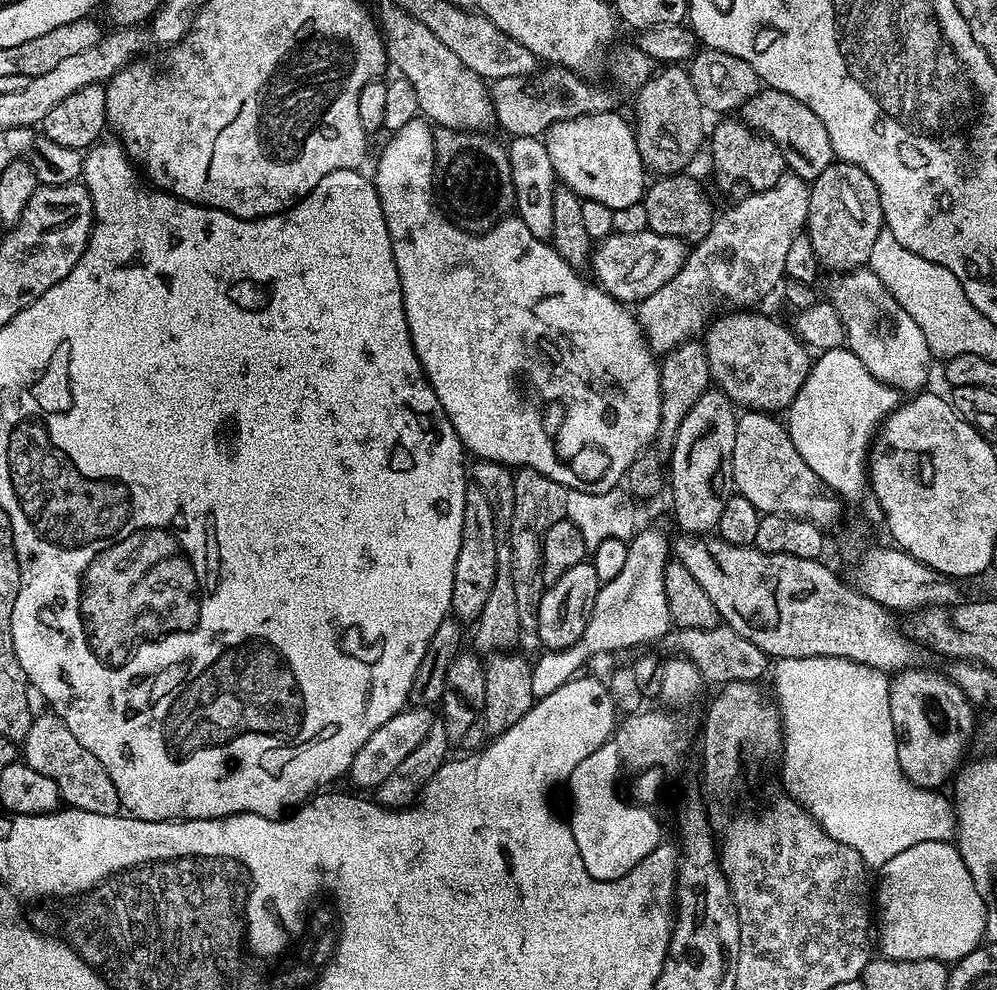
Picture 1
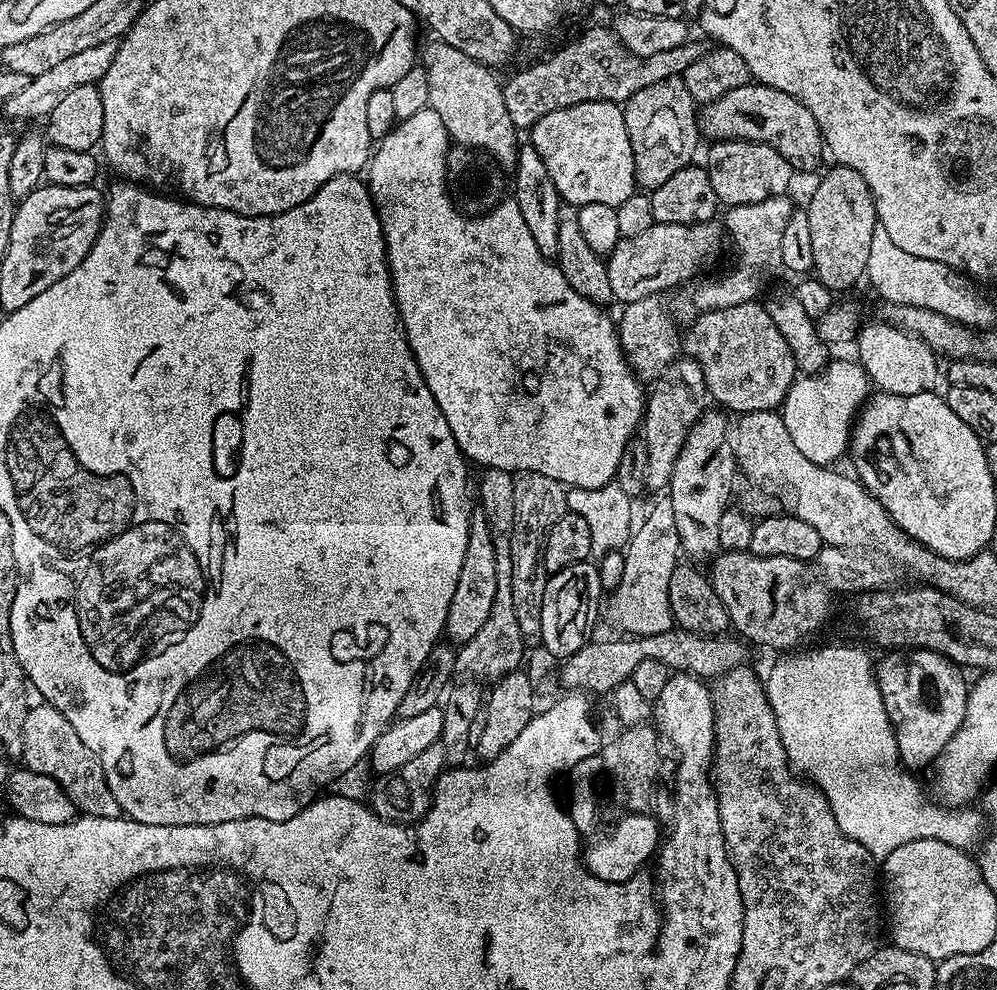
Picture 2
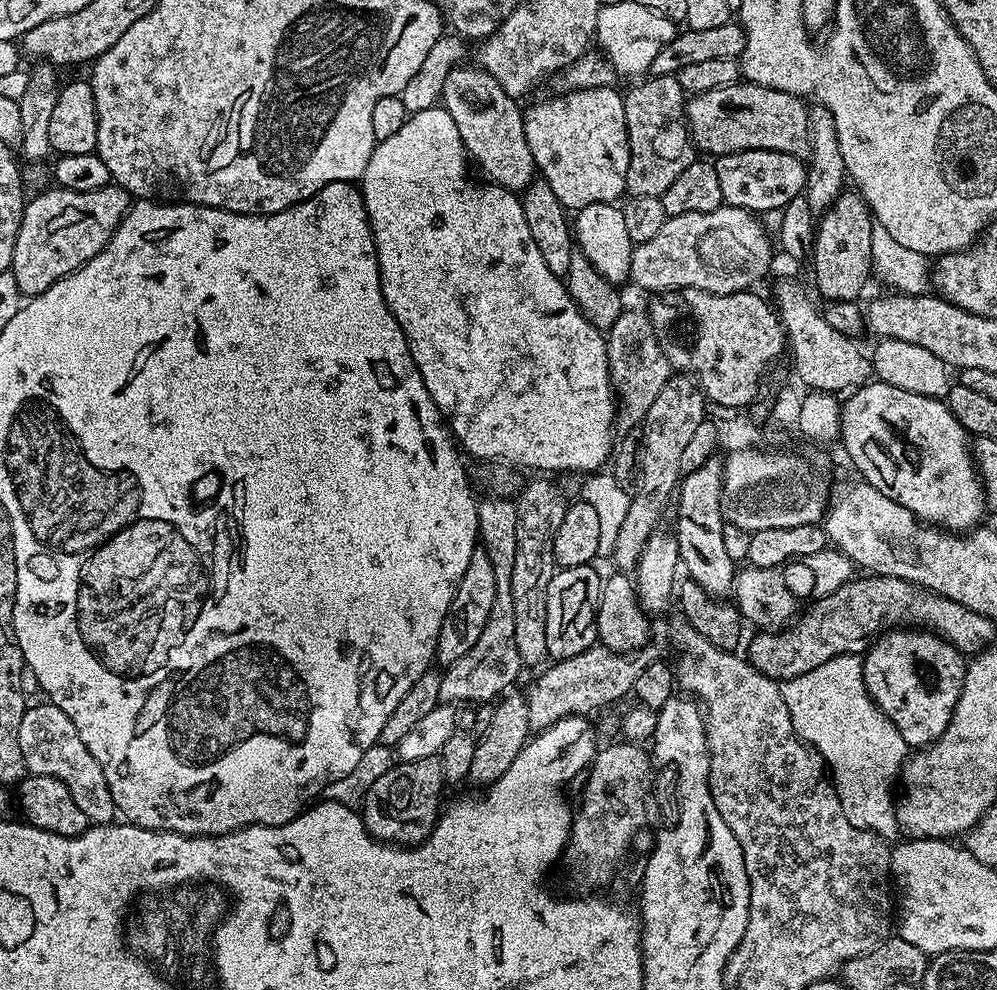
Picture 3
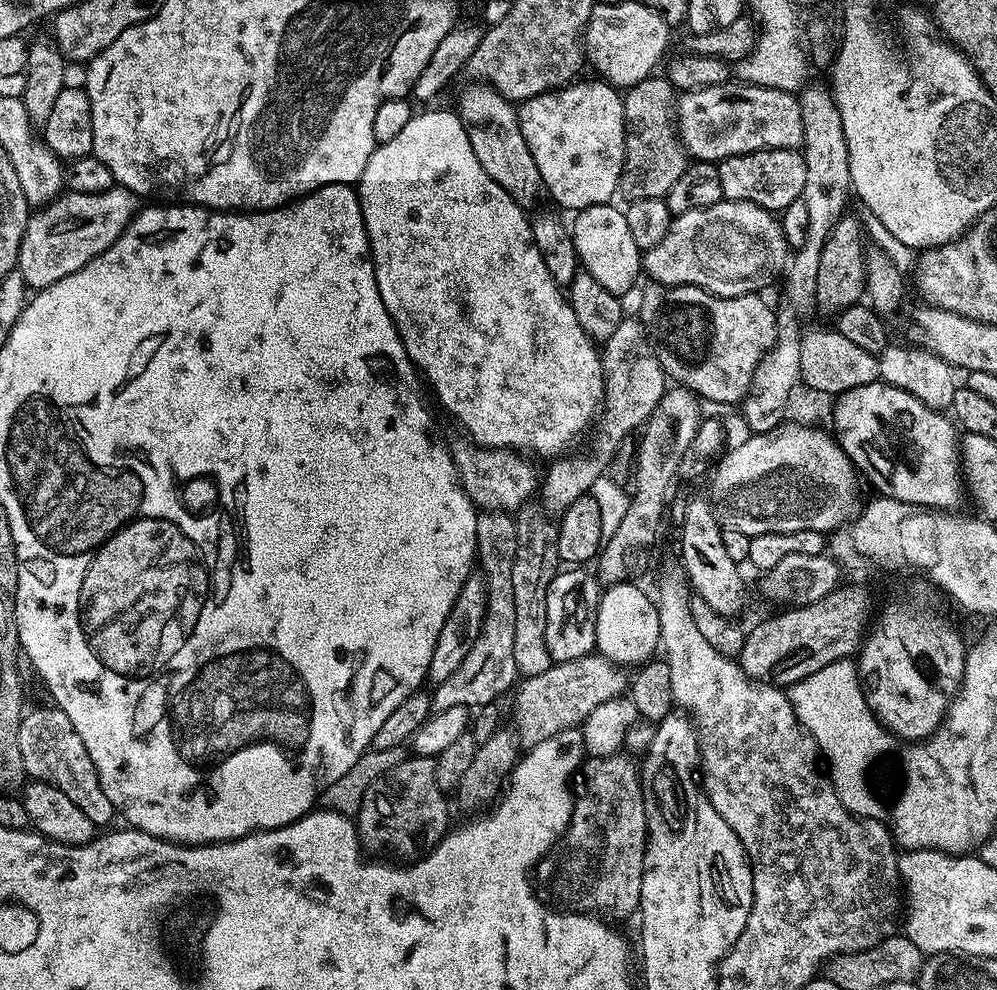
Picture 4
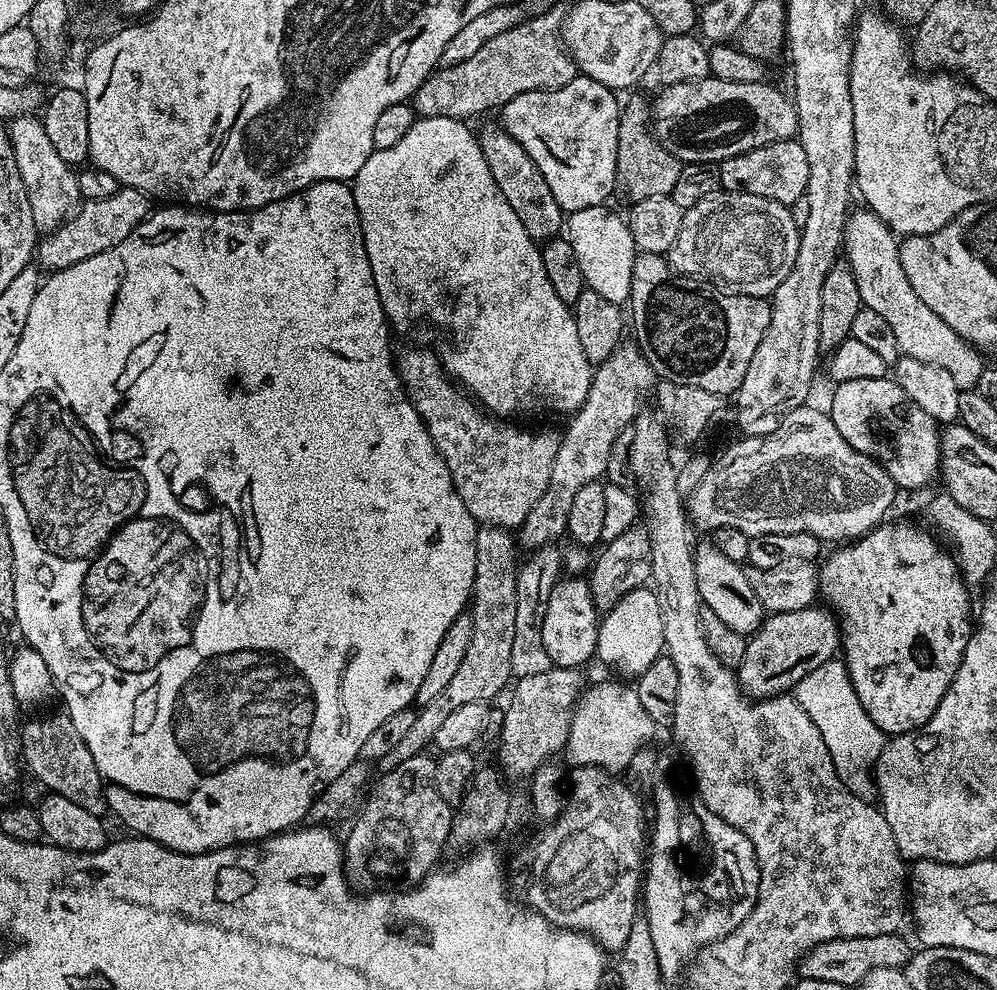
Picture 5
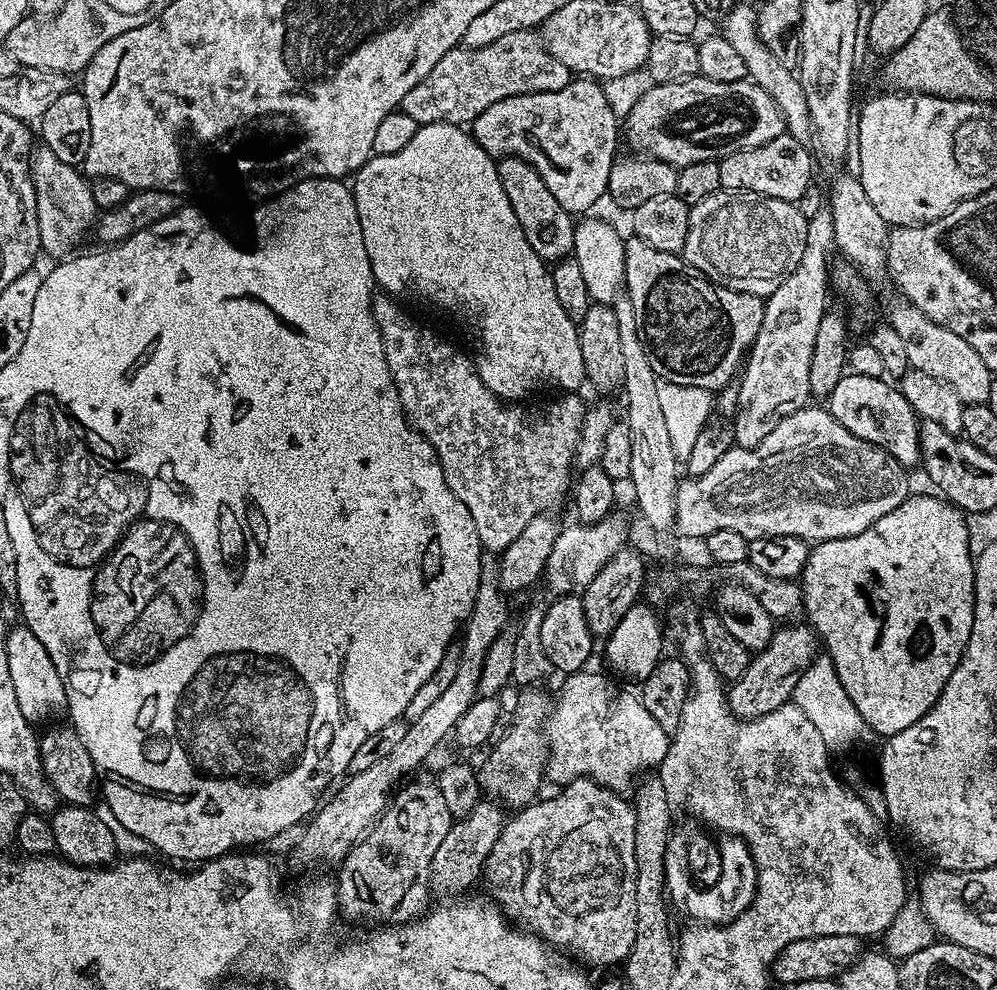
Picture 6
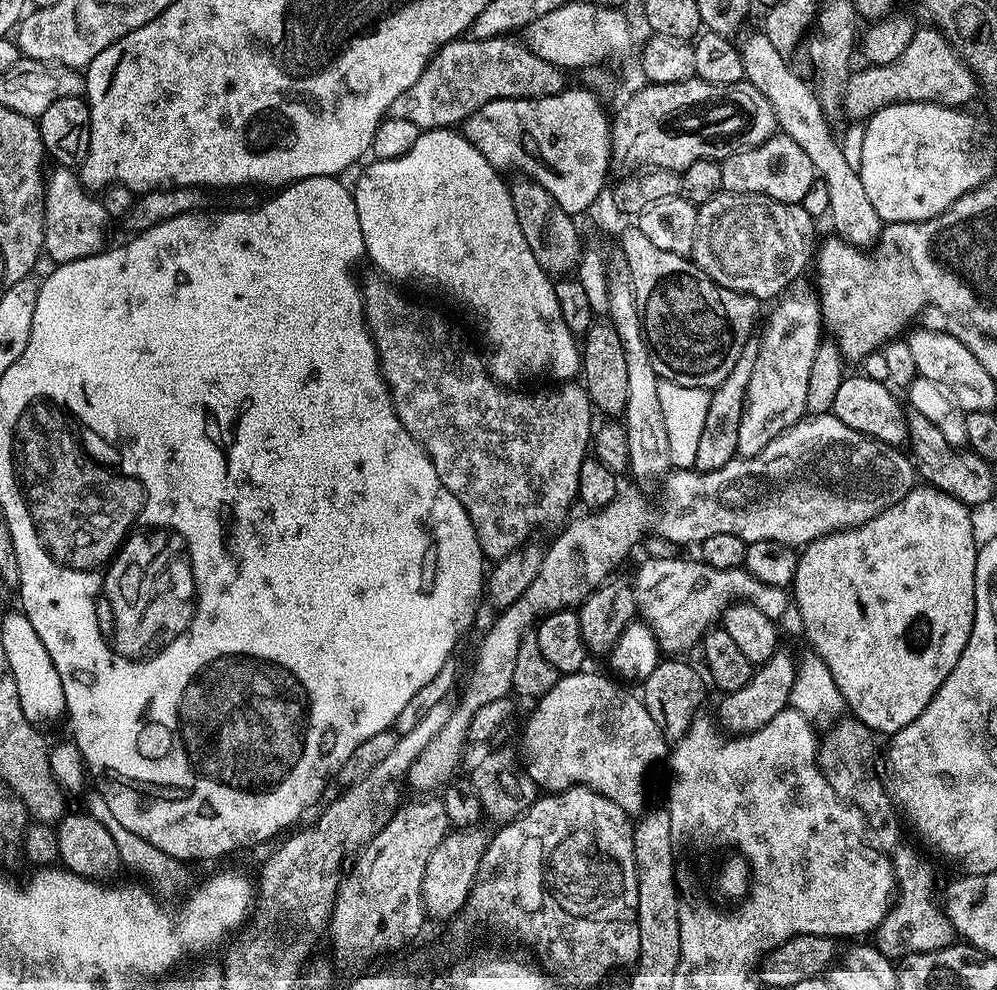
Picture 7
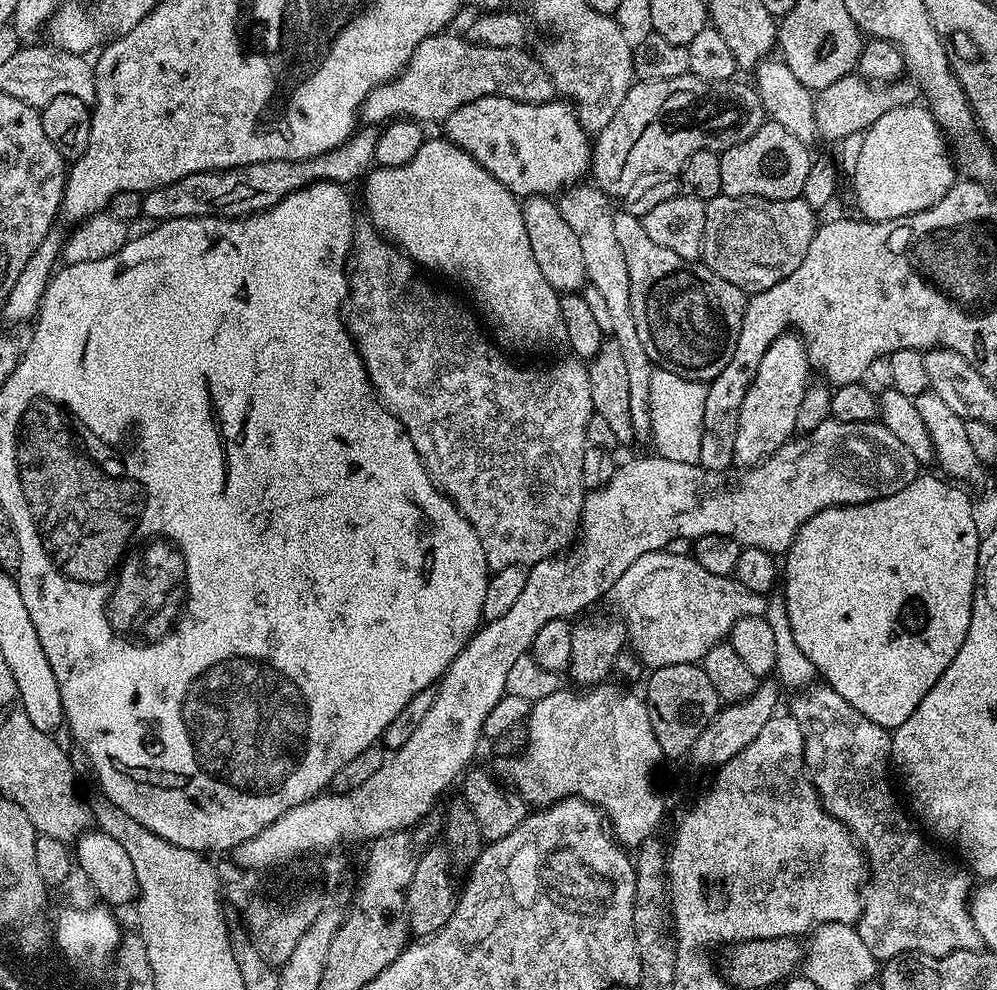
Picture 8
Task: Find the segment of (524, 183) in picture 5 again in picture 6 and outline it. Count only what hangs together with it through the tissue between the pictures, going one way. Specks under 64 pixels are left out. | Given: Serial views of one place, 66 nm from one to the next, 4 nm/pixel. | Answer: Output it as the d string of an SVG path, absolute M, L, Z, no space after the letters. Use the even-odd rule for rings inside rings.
M517 156L503 157L497 163L498 178L502 178L502 186L506 190L506 198L510 198L510 206L514 206L514 214L518 214L518 226L522 226L522 234L526 234L526 242L534 246L534 254L538 254L545 262L559 262L573 255L574 234L576 225L573 213L567 212L550 194L546 182L542 182L542 174L534 170L525 160Z

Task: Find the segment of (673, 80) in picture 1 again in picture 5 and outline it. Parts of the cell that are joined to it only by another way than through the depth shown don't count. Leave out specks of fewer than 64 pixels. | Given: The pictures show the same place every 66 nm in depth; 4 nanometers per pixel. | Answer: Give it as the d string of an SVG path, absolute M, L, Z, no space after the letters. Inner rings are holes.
M634 96L623 103L618 126L618 151L615 155L615 195L627 205L646 198L669 196L678 180L682 164L661 146L651 127L651 103L648 98Z

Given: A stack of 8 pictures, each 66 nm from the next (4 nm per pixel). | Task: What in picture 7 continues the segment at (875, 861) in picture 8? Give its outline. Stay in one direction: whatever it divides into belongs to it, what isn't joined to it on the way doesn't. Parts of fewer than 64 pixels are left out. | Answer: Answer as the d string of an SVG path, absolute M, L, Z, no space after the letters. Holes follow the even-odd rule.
M847 719L838 721L819 741L820 773L826 778L826 782L830 782L830 786L840 795L841 800L851 804L853 808L859 808L864 813L869 825L892 824L896 816L898 817L898 812L892 797L888 795L881 773L880 776L876 773L877 737L861 720ZM896 848L890 852L894 877L894 899L874 933L874 946L889 958L903 958L915 952L937 952L954 940L954 927L948 913L936 901L936 872L928 860L923 860L912 848Z

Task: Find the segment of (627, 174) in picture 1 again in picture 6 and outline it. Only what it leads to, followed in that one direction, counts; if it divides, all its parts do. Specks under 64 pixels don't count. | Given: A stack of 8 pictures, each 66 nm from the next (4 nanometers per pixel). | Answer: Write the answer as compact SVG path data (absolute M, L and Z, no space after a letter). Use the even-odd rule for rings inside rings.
M576 78L557 92L502 98L471 121L472 137L493 158L517 156L534 166L567 212L587 213L587 208L605 199L611 166L618 156L616 112L599 86L595 79Z

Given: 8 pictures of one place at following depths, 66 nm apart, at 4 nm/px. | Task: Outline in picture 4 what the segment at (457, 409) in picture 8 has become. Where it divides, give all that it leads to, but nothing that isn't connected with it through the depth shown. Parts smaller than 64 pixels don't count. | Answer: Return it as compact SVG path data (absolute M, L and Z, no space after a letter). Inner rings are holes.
M475 442L467 443L451 445L450 451L464 492L477 509L512 514L537 495L538 472L536 476L536 468L527 460L527 455L511 448L483 448Z

